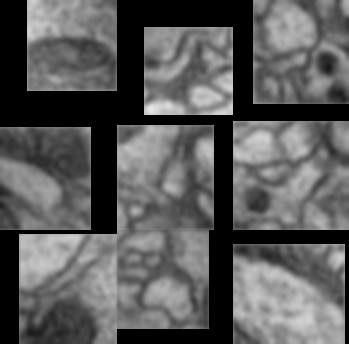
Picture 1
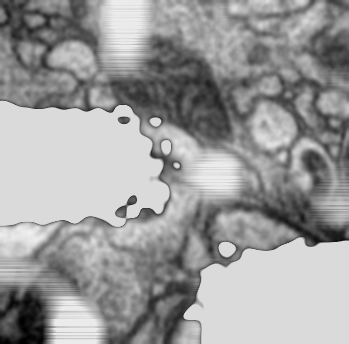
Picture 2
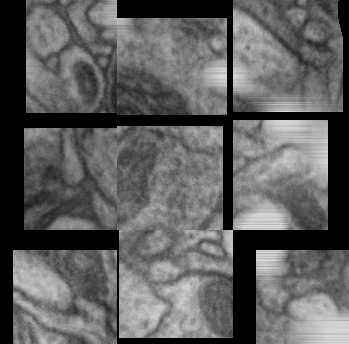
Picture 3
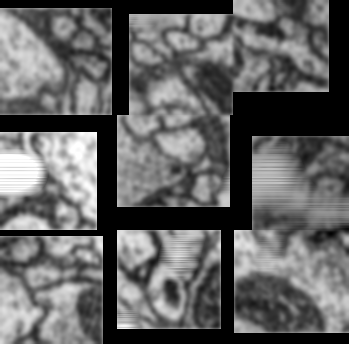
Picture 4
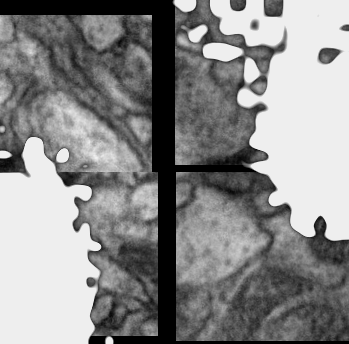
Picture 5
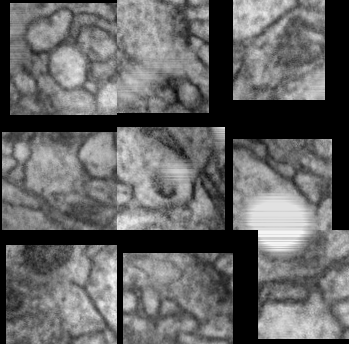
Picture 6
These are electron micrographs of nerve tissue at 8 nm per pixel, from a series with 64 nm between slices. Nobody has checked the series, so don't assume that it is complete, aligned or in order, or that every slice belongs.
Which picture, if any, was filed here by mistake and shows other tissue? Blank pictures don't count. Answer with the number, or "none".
none

